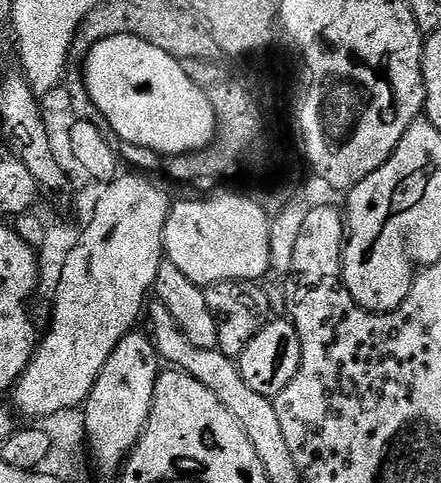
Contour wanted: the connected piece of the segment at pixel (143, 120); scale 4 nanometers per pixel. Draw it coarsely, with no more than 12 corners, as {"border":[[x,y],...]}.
{"border":[[138,34],[93,46],[107,129],[156,156],[204,152],[206,90]]}

